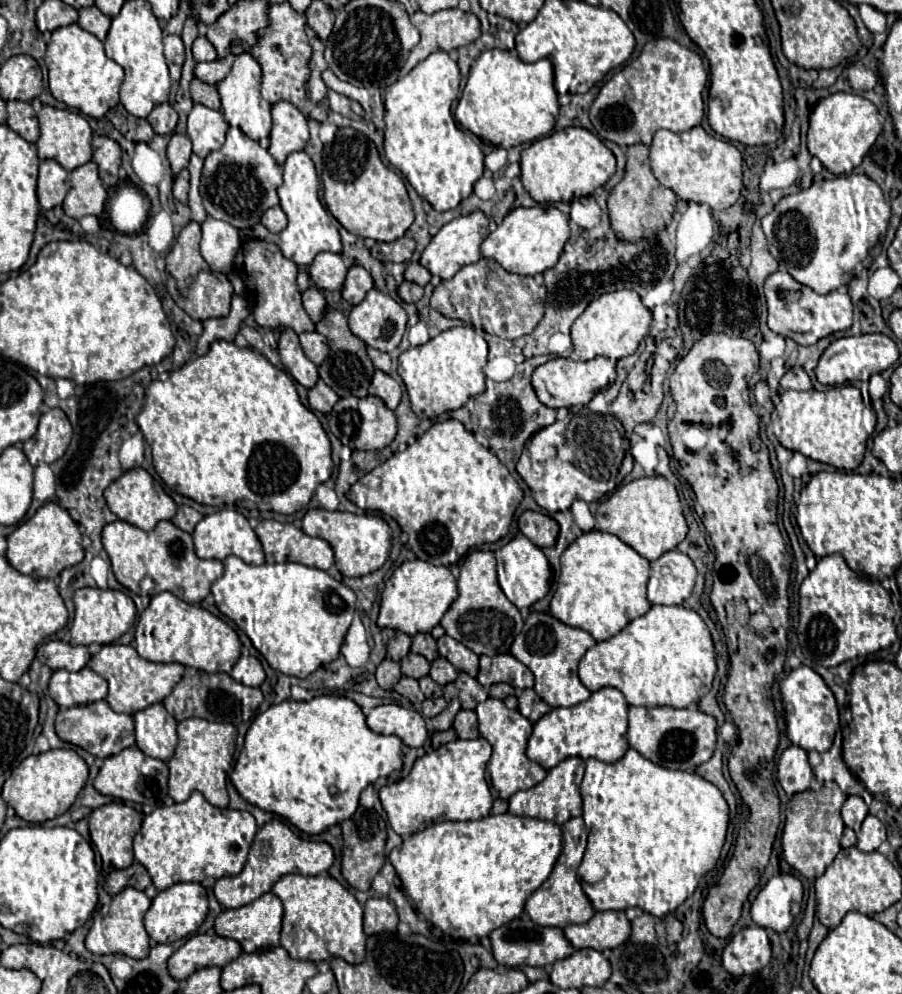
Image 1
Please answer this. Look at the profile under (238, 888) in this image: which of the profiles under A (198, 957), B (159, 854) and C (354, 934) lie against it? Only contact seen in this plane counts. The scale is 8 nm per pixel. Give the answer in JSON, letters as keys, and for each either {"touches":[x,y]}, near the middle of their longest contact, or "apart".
{"A":"apart","B":{"touches":[245,861]},"C":{"touches":[298,873]}}

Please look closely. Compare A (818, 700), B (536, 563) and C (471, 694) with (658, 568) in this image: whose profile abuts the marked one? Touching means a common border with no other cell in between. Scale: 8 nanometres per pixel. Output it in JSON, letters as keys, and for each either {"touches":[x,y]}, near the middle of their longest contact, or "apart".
{"A":"apart","B":"apart","C":"apart"}

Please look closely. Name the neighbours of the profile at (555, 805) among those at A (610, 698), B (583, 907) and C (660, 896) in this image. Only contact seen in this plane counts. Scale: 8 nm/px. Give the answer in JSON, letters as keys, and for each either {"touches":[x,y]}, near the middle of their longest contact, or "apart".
{"A":{"touches":[566,758]},"B":{"touches":[570,818]},"C":{"touches":[579,789]}}

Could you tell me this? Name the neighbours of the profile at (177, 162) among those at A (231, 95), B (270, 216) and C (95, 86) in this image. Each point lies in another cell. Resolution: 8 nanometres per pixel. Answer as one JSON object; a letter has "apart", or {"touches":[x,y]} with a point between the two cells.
{"A":"apart","B":"apart","C":"apart"}

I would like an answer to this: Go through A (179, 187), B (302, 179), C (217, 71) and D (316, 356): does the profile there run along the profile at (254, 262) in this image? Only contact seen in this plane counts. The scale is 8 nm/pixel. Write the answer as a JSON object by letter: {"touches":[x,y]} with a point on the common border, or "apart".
{"A":"apart","B":{"touches":[281,251]},"C":"apart","D":{"touches":[307,331]}}

